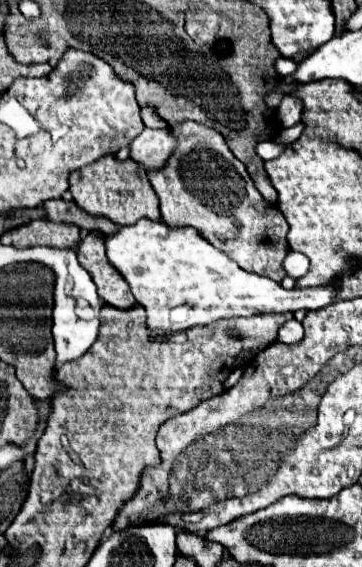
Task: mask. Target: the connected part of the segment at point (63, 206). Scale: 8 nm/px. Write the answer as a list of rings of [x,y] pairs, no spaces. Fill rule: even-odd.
[[[52,199],[52,201],[46,201],[42,207],[46,209],[48,221],[70,223],[70,225],[74,223],[84,231],[100,231],[104,235],[112,235],[118,229],[118,225],[112,225],[110,219],[86,215],[86,211],[82,211],[72,199]]]

